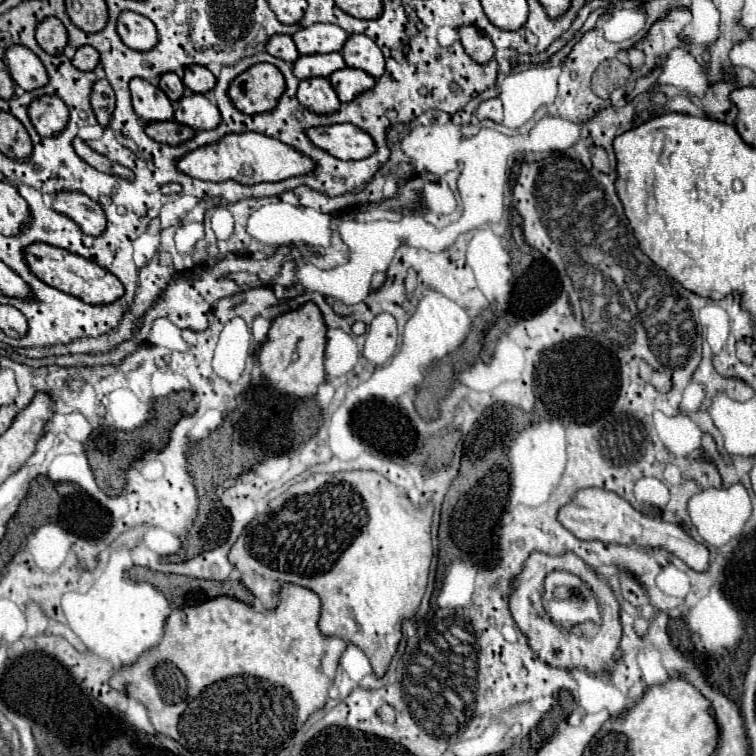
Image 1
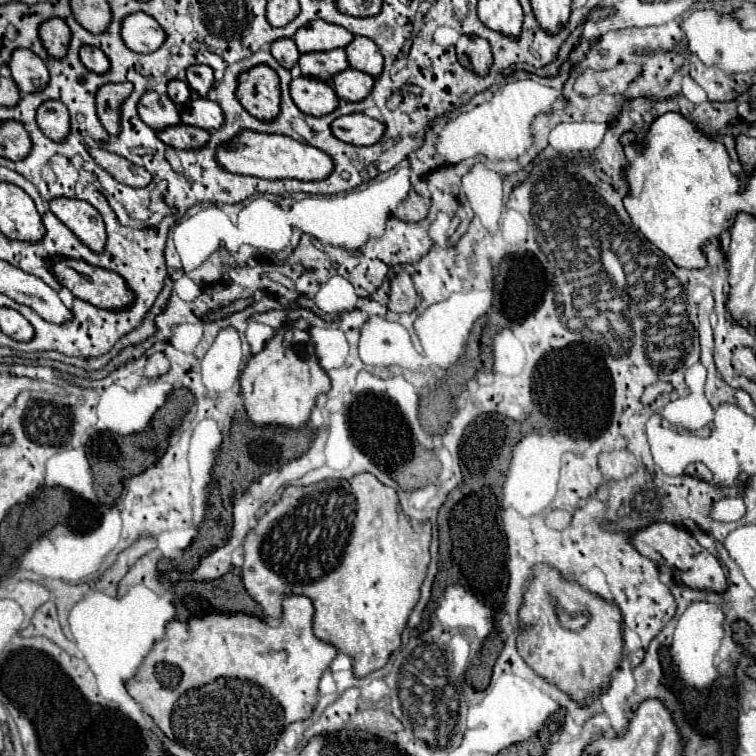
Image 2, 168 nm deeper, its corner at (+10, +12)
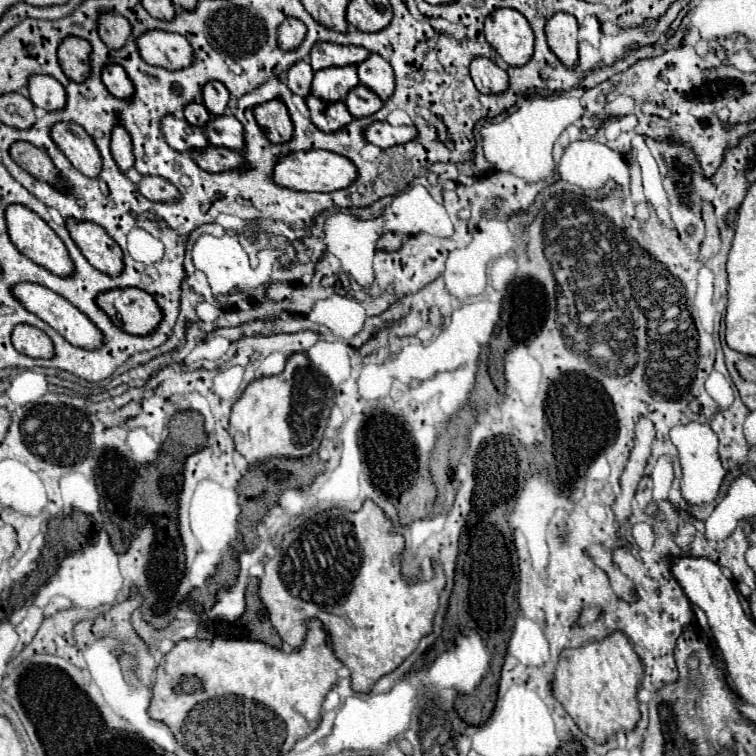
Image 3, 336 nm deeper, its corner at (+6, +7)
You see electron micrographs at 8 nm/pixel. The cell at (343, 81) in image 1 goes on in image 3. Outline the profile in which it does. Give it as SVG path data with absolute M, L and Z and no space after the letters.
M358 85L356 89L350 91L346 105L348 105L348 111L352 113L352 117L368 117L368 115L376 113L384 103L368 87Z

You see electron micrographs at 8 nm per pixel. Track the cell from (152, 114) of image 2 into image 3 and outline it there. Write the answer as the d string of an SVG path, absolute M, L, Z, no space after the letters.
M174 115L164 117L162 133L166 137L166 143L178 153L190 153L208 147L208 137L204 137L204 129L196 129L194 125L188 125L188 121Z

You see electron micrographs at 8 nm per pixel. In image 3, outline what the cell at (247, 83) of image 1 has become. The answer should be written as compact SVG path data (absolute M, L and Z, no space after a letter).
M268 101L264 105L258 105L254 109L254 117L260 125L260 129L264 131L264 135L268 137L268 141L272 143L286 143L292 139L292 121L288 117L286 107L282 105L282 101Z

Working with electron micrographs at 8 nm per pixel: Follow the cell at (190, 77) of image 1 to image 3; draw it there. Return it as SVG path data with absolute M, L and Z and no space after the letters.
M210 81L204 87L204 105L212 115L224 115L230 101L230 91L220 81Z

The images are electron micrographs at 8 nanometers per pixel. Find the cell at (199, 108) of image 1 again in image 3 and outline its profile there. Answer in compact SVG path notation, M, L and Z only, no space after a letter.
M220 115L212 117L210 123L204 127L210 143L214 147L224 147L242 153L246 143L244 143L244 127L234 115Z

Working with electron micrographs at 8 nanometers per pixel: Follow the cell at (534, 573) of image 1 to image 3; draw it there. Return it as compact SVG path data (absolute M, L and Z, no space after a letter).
M616 631L600 643L588 643L586 647L562 651L552 691L578 729L602 745L608 743L616 733L628 733L636 729L636 723L640 721L636 699L640 677L644 677L640 657L634 653L626 635Z

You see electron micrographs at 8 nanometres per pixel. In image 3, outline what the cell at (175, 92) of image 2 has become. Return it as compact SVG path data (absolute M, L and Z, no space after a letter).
M190 103L190 105L186 105L184 115L186 115L186 121L188 121L190 125L200 127L200 129L210 121L208 109L206 109L204 105L200 105L200 103Z

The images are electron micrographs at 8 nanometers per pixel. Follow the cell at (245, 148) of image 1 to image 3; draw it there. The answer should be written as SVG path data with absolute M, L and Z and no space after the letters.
M312 149L312 151L298 151L286 157L280 157L274 169L274 181L282 187L294 189L294 191L316 191L316 193L330 193L338 189L346 189L356 181L358 171L348 157L324 151L324 149Z

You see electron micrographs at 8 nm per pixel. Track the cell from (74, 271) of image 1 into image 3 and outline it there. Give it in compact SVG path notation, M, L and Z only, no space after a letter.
M114 289L98 297L98 305L106 311L116 327L130 335L148 335L156 331L162 313L154 297L142 289Z

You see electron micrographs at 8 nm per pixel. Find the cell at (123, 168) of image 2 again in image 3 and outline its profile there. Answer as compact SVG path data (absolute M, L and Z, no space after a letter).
M150 175L142 177L142 181L138 183L138 191L146 199L160 201L160 203L174 203L180 197L178 189L170 181L162 179L162 177L150 177Z

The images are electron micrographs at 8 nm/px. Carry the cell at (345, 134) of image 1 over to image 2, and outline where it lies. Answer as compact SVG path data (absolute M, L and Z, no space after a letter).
M348 114L348 116L336 118L330 130L338 140L346 144L372 146L382 138L384 124L366 114Z

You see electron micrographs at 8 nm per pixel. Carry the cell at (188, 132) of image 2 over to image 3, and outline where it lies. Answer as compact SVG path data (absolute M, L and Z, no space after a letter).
M208 147L204 151L196 151L196 153L192 153L192 159L208 173L248 169L248 163L240 153L224 149L224 147Z

